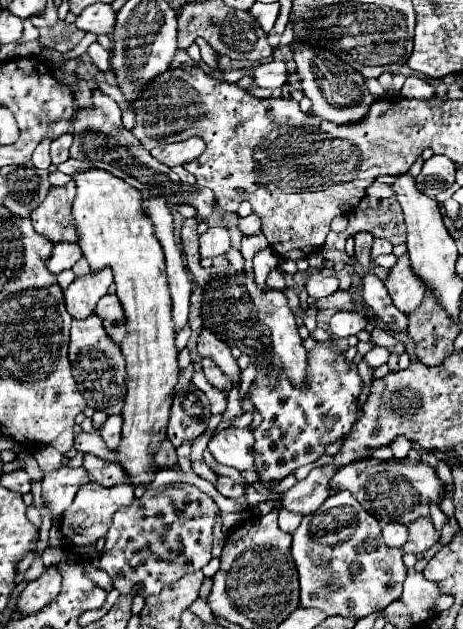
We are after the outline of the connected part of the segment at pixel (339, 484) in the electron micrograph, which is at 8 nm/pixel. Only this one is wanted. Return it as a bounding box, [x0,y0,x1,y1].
[331,459,445,523]

